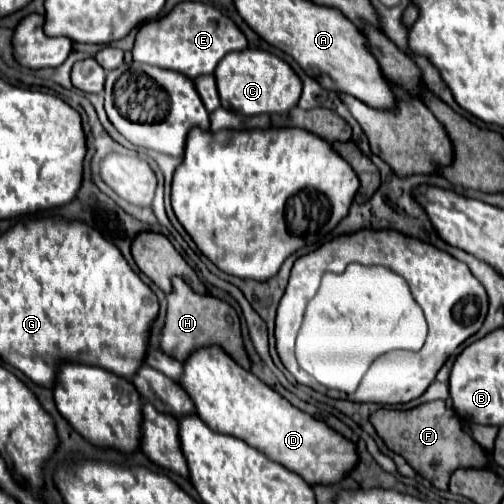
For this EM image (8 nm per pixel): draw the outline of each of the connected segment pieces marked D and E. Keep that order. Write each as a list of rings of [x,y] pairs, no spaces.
[[[217,346],[201,348],[189,356],[181,376],[181,386],[195,400],[197,416],[201,416],[213,432],[245,440],[269,460],[297,472],[309,484],[337,484],[359,460],[357,446],[351,440],[343,438],[325,422],[295,408],[257,376],[243,370]]]
[[[179,2],[167,16],[149,20],[139,28],[133,46],[133,60],[157,68],[175,70],[193,80],[197,76],[211,74],[225,54],[245,48],[245,34],[217,8],[203,2]]]

